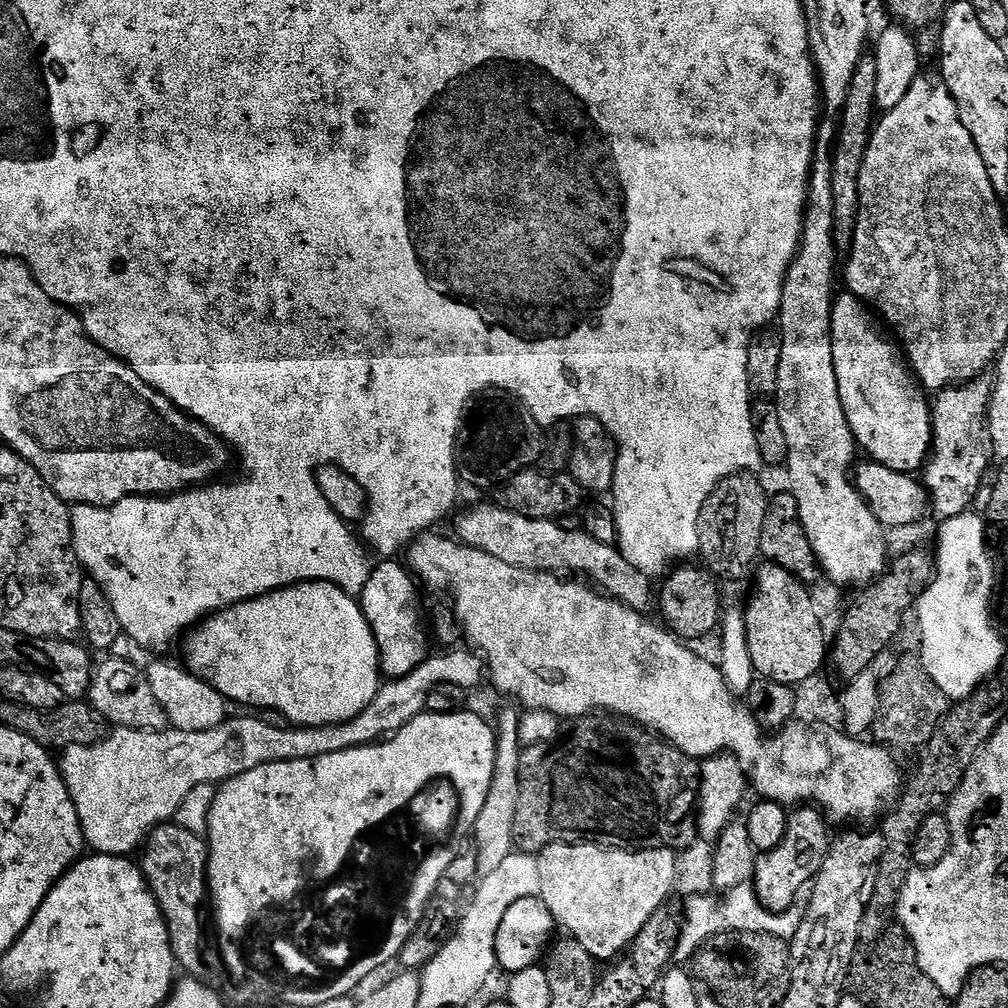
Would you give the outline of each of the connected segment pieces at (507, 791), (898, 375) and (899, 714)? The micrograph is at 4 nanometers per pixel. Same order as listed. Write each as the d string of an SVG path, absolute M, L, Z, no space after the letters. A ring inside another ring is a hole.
M515 707L508 708L500 716L500 721L495 721L496 730L496 765L494 778L490 782L490 794L486 794L486 802L482 806L482 814L478 814L478 822L474 829L474 847L477 852L477 877L483 878L494 874L500 863L505 858L510 858L516 848L516 811L518 810L518 794L520 793L520 742L521 713L516 713Z
M837 295L832 301L832 345L834 374L838 374L838 394L842 398L842 410L846 410L846 418L850 422L850 430L857 445L863 451L865 448L875 463L885 464L890 470L915 473L923 469L932 446L932 409L929 401L924 401L925 389L898 351L897 345L892 345L876 329L872 321L873 313L856 296L843 295Z
M897 663L896 668L883 677L880 686L880 716L874 729L875 739L887 742L893 749L901 748L904 752L910 751L911 748L923 750L949 709L948 696L942 694L942 690L938 690L934 678L926 674L923 664Z

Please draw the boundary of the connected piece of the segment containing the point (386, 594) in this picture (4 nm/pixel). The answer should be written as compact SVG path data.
M392 560L385 564L377 563L366 582L364 592L358 598L380 651L380 671L388 678L410 674L410 670L414 670L430 655L428 636L420 621L420 600L416 597L418 584L413 573L403 563L400 564Z

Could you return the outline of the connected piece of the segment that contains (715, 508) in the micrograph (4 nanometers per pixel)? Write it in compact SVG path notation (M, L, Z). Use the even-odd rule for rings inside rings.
M751 472L727 476L702 506L702 514L698 518L698 556L705 560L701 561L708 571L721 581L742 579L748 571L753 571L752 563L761 559L762 522L766 522L770 496L764 493L760 478Z

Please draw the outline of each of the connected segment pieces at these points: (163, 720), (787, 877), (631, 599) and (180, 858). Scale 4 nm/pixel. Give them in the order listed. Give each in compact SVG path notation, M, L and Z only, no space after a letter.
M104 660L95 665L87 703L116 728L138 728L142 732L163 732L169 727L166 714L150 690L147 671L128 660Z
M800 806L789 811L786 822L786 838L774 846L774 850L757 855L754 887L762 906L771 912L793 911L800 891L807 889L822 870L826 860L830 835L828 836L829 821L825 819L819 808L815 806Z
M489 502L481 508L472 508L469 512L462 513L456 524L456 532L459 543L468 544L474 550L482 550L502 562L507 562L509 566L535 572L579 574L602 590L604 595L630 606L635 612L647 613L648 603L651 600L653 603L653 581L643 576L634 566L630 566L619 547L606 546L590 538L585 532L562 530L560 523L555 520L526 518Z
M175 822L160 824L148 833L143 845L144 864L142 871L144 881L148 883L148 888L152 891L152 896L156 900L156 905L160 908L160 913L164 915L166 930L168 931L168 941L172 947L172 953L177 965L184 968L189 977L193 980L203 980L205 984L212 986L217 982L220 975L225 975L226 965L222 956L215 947L204 944L204 904L206 908L206 897L208 890L208 845L204 836L195 836L190 830L181 828Z

